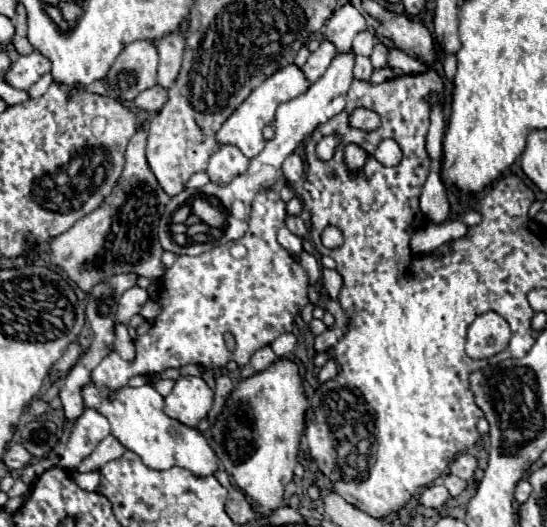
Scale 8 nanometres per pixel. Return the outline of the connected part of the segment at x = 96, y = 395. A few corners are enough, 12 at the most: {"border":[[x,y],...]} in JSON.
{"border":[[150,384],[82,388],[86,408],[148,468],[220,470],[204,434],[166,416]]}

